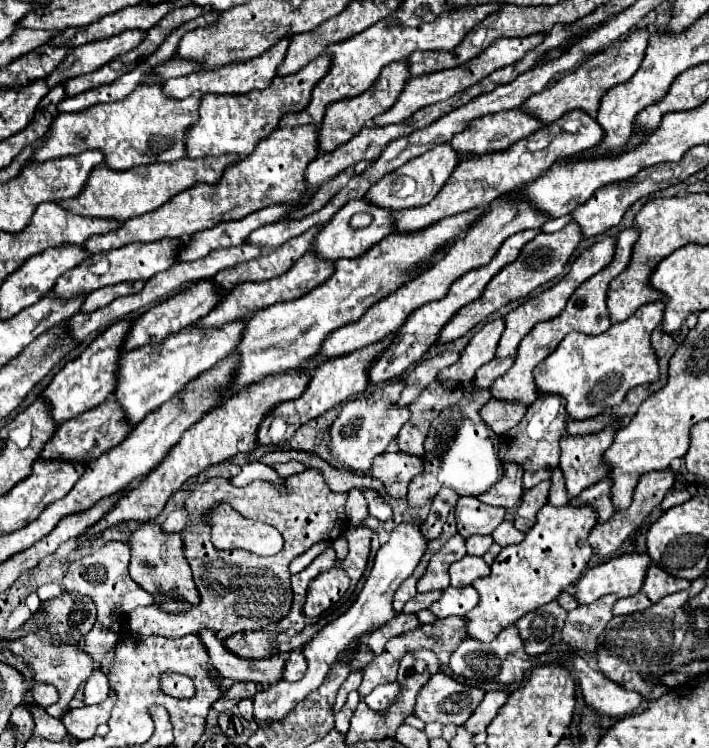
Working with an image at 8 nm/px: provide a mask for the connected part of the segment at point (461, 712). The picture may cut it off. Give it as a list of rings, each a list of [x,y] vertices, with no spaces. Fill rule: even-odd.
[[[436,673],[418,691],[414,717],[422,719],[424,723],[438,721],[442,725],[462,725],[470,713],[474,713],[482,697],[482,689],[468,687],[444,673]]]

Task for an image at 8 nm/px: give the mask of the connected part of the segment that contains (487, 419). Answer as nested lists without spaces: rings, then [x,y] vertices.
[[[488,401],[482,409],[480,415],[484,423],[496,433],[502,435],[508,429],[516,427],[526,413],[524,405],[510,405],[508,401]]]

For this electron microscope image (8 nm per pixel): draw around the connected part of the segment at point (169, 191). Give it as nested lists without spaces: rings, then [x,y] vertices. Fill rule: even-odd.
[[[230,155],[202,157],[202,161],[190,161],[186,157],[186,159],[180,159],[174,163],[152,163],[152,165],[134,167],[134,169],[128,169],[126,173],[114,173],[112,169],[106,169],[106,165],[98,165],[92,169],[92,173],[86,181],[86,187],[82,189],[82,193],[78,197],[66,199],[66,201],[56,201],[56,203],[68,211],[78,213],[78,215],[114,219],[118,223],[124,223],[130,217],[156,211],[170,197],[192,187],[194,183],[200,183],[200,181],[202,183],[216,183],[222,177],[224,167],[234,161],[238,161],[236,155],[234,157],[230,157]]]

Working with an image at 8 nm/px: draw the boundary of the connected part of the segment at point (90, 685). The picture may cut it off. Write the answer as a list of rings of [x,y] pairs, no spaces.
[[[94,671],[92,677],[86,681],[86,687],[84,687],[84,703],[86,705],[102,703],[108,699],[108,693],[110,693],[110,685],[108,685],[104,673]]]

